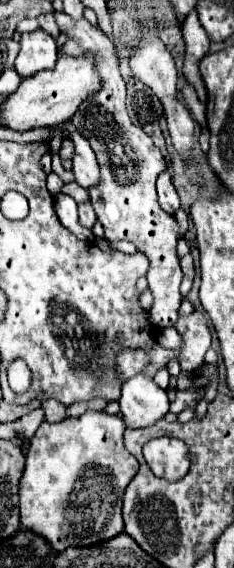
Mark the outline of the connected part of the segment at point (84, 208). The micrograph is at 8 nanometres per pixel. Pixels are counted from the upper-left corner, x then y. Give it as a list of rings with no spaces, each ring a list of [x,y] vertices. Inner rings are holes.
[[[79,204],[79,220],[81,220],[81,224],[85,226],[85,228],[93,228],[93,224],[95,224],[95,212],[93,212],[93,208],[91,208],[91,204]]]

